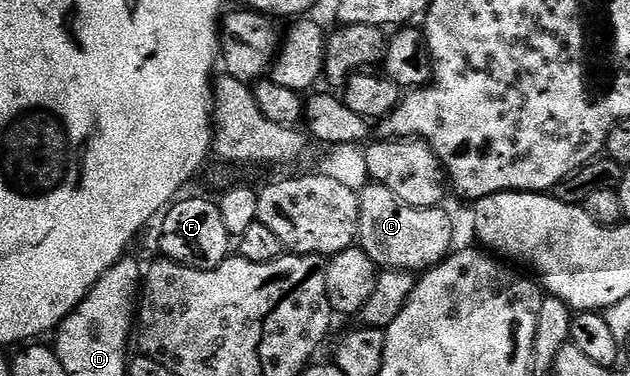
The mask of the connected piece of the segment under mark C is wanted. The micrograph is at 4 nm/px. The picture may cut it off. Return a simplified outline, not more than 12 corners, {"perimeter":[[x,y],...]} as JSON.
{"perimeter":[[359,189],[358,247],[423,274],[453,251],[443,207]]}

